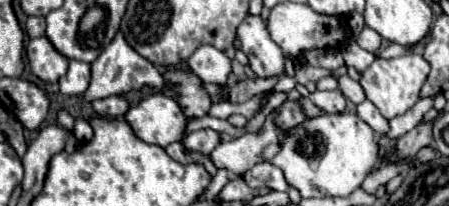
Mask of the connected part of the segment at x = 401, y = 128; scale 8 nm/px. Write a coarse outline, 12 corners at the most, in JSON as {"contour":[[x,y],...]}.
{"contour":[[433,97],[417,101],[409,113],[389,121],[387,137],[411,131],[431,107]]}

